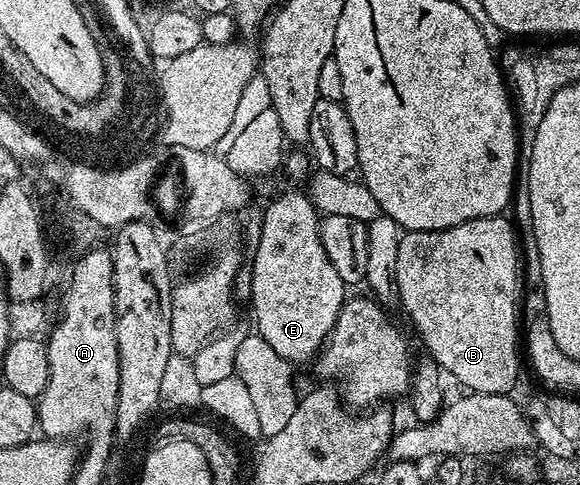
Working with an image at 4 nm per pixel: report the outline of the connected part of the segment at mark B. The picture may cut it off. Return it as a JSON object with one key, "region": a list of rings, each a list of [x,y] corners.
{"region":[[[492,215],[482,219],[472,219],[442,231],[405,231],[399,241],[399,254],[395,260],[395,281],[397,282],[400,310],[405,310],[406,317],[413,322],[413,327],[417,330],[422,345],[429,350],[426,351],[428,358],[434,359],[450,380],[451,378],[458,379],[466,387],[464,390],[474,395],[509,395],[512,387],[517,383],[521,363],[523,367],[523,359],[519,354],[519,331],[517,335],[517,245],[519,249],[519,235],[514,224],[508,218],[506,219],[501,215]]]}

